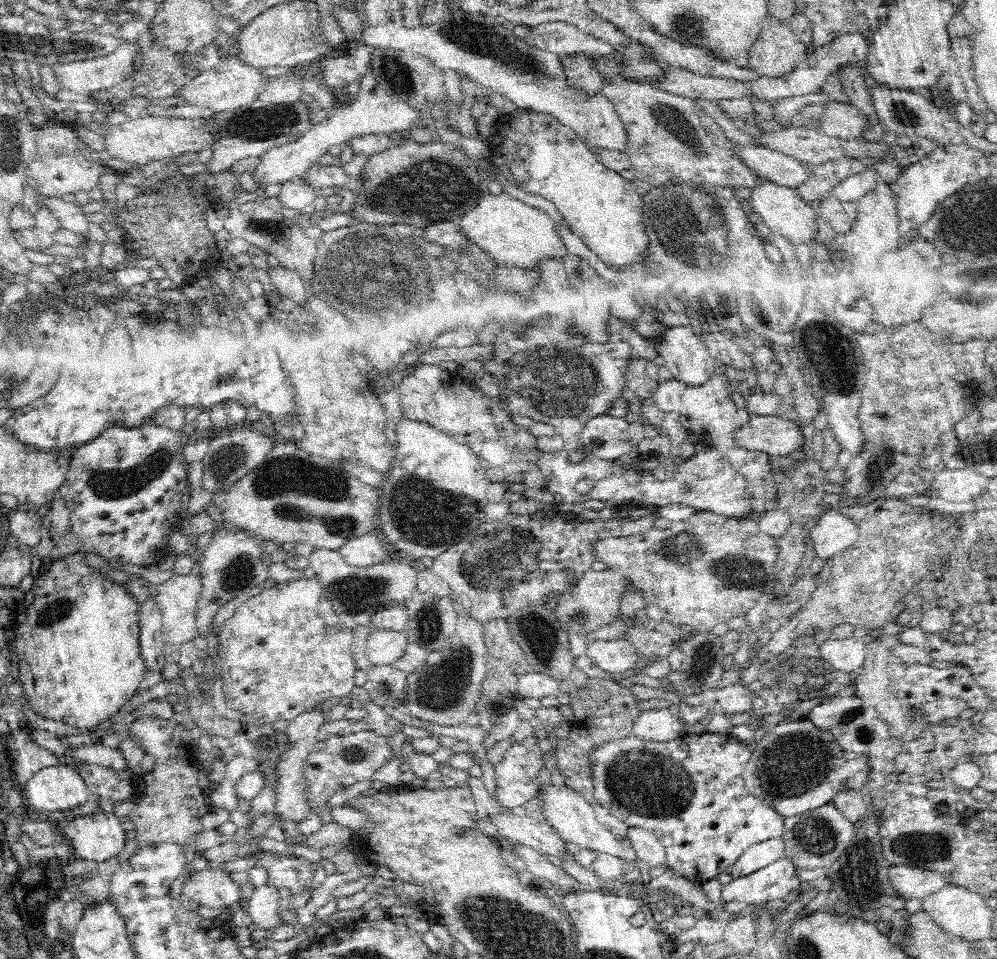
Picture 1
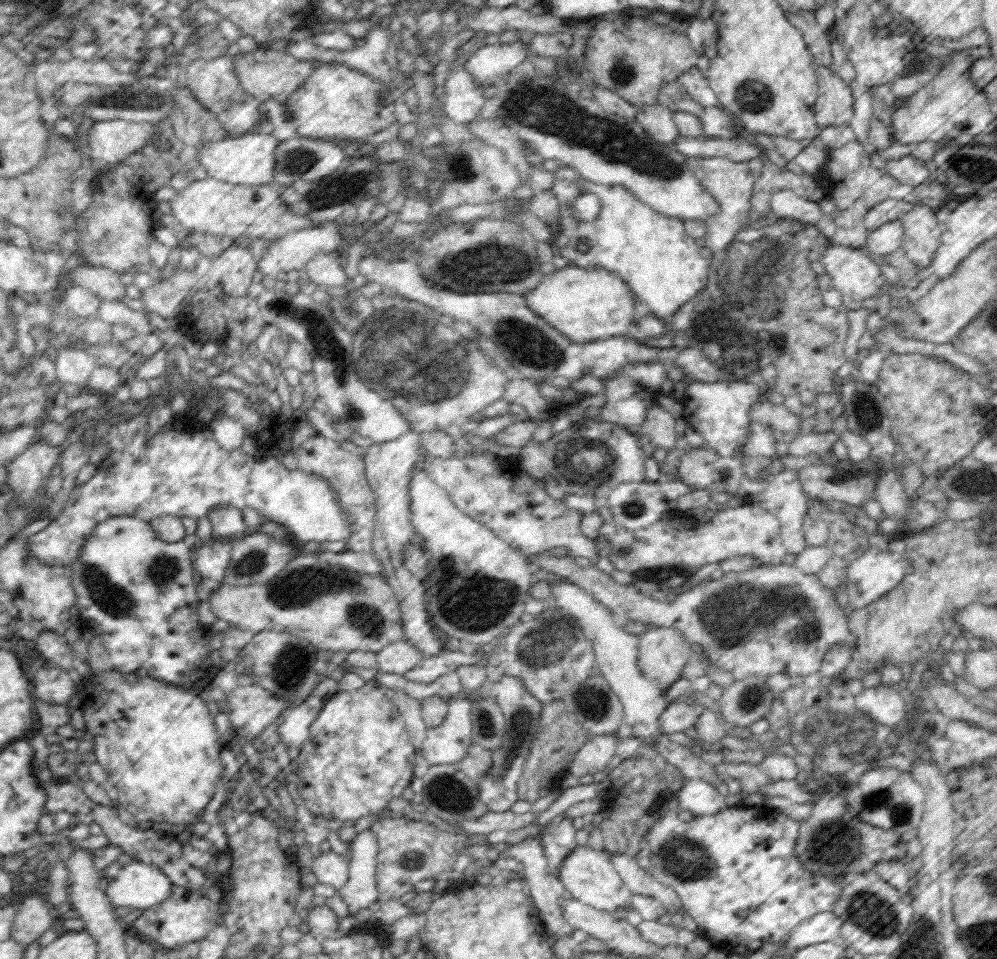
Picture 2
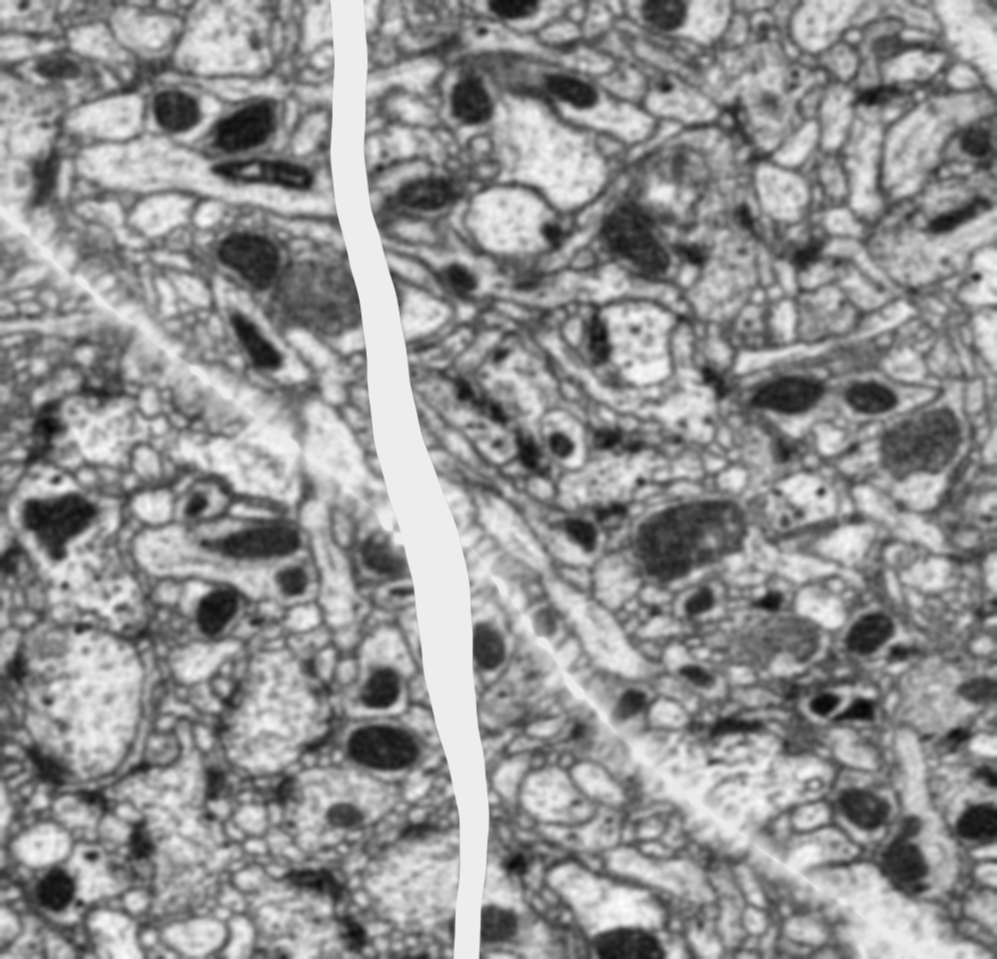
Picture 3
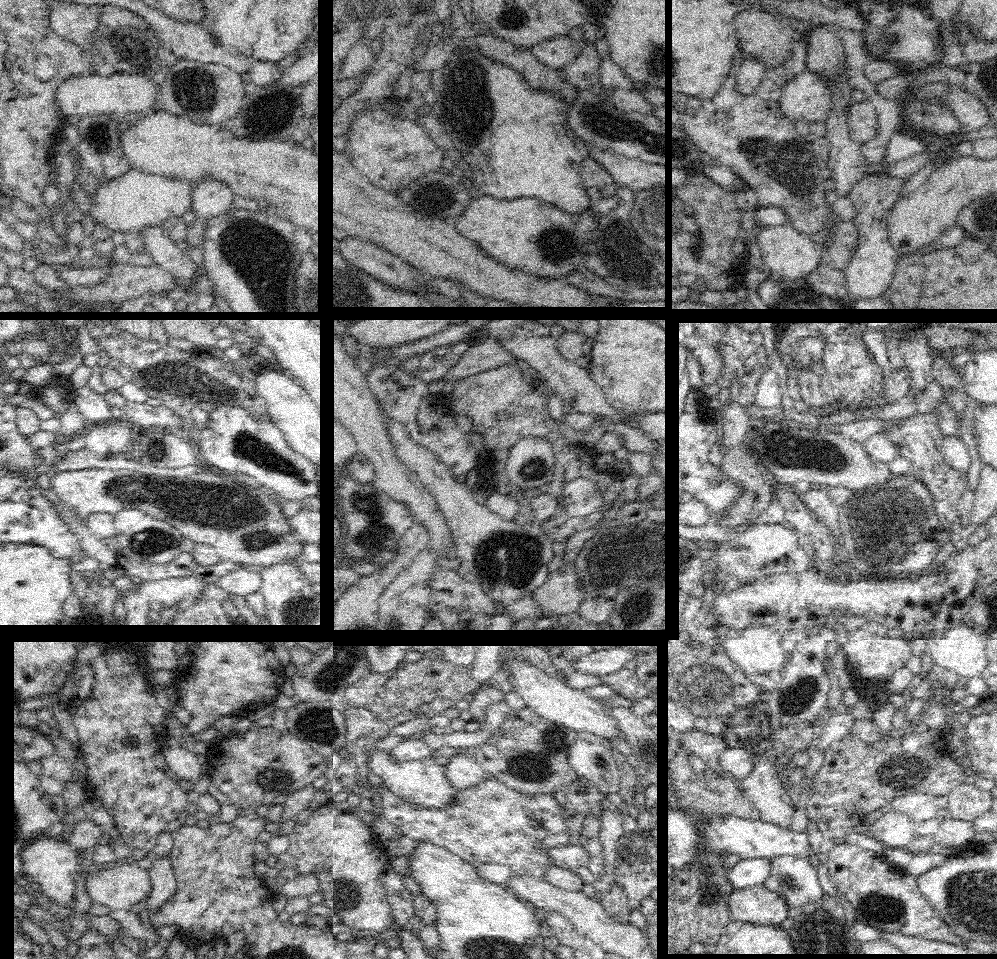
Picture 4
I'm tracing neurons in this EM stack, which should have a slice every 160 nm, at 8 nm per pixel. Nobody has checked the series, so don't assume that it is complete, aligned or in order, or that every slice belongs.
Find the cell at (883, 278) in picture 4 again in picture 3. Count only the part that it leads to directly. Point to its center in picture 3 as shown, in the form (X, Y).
(861, 159)

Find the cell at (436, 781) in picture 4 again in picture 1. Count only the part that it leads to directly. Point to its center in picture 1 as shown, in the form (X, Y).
(574, 819)

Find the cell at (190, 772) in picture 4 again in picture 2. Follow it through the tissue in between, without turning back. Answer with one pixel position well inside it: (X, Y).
(330, 869)

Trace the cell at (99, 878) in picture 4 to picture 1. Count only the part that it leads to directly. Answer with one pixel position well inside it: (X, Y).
(210, 886)

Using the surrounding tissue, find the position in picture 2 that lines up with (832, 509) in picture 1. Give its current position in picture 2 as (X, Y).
(867, 552)

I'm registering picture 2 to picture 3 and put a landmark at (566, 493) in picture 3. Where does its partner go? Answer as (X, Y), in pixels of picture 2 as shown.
(634, 561)

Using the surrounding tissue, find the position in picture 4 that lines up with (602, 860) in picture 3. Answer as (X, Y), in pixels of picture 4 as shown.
(488, 872)

